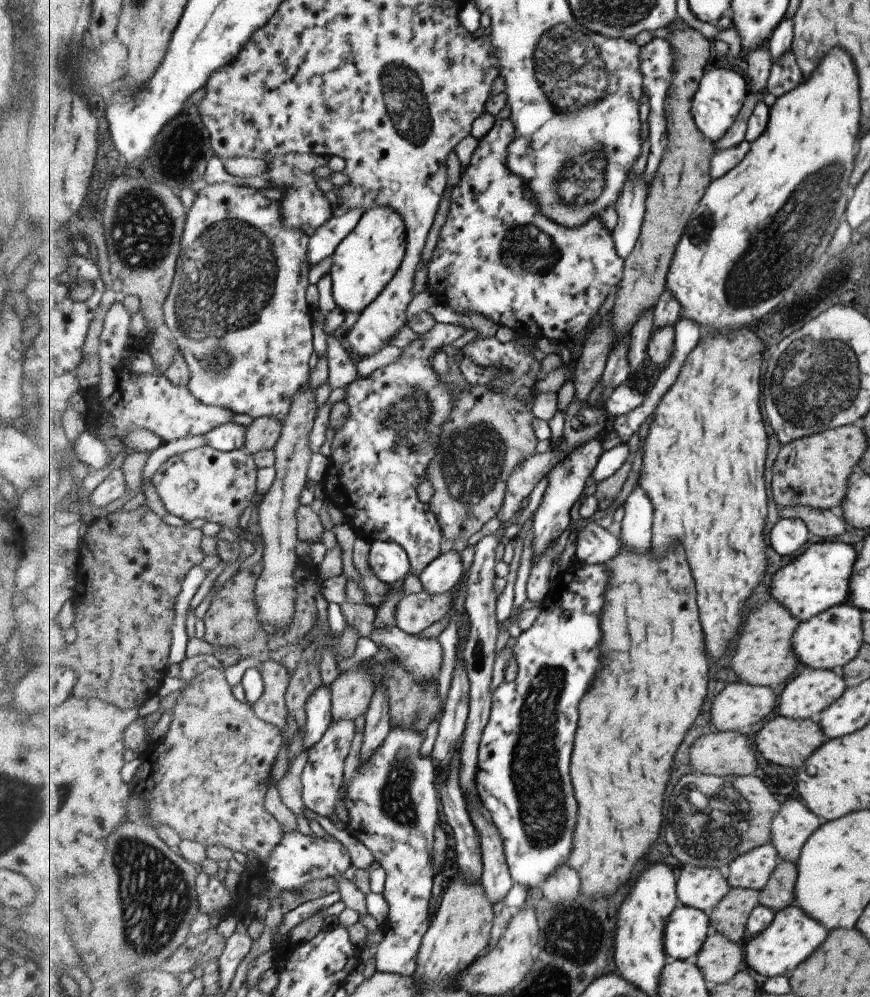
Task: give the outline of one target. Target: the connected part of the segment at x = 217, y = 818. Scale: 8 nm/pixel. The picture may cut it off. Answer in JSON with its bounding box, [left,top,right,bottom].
[130,668,284,864]

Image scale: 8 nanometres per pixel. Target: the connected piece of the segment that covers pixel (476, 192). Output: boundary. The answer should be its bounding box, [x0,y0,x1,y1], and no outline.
[427,117,626,344]

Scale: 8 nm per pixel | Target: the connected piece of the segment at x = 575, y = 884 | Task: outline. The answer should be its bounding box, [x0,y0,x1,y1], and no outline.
[541,863,581,902]

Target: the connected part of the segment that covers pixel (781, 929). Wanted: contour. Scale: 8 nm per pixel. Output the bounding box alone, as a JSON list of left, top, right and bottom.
[745,905,829,978]

